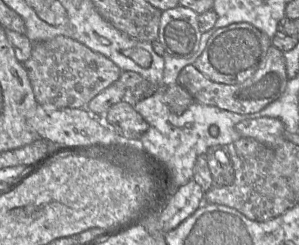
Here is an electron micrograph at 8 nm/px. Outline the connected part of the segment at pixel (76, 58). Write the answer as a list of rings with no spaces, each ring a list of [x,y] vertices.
[[[63,35],[33,43],[31,55],[23,66],[37,103],[49,108],[86,108],[92,98],[117,82],[122,74],[122,70],[104,55]]]

